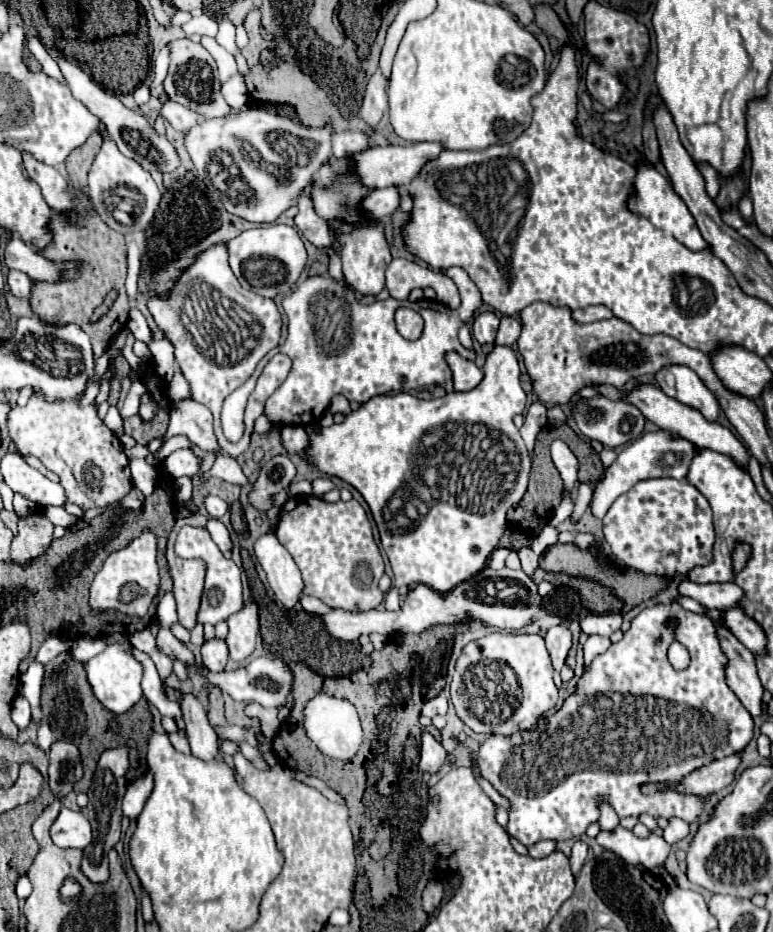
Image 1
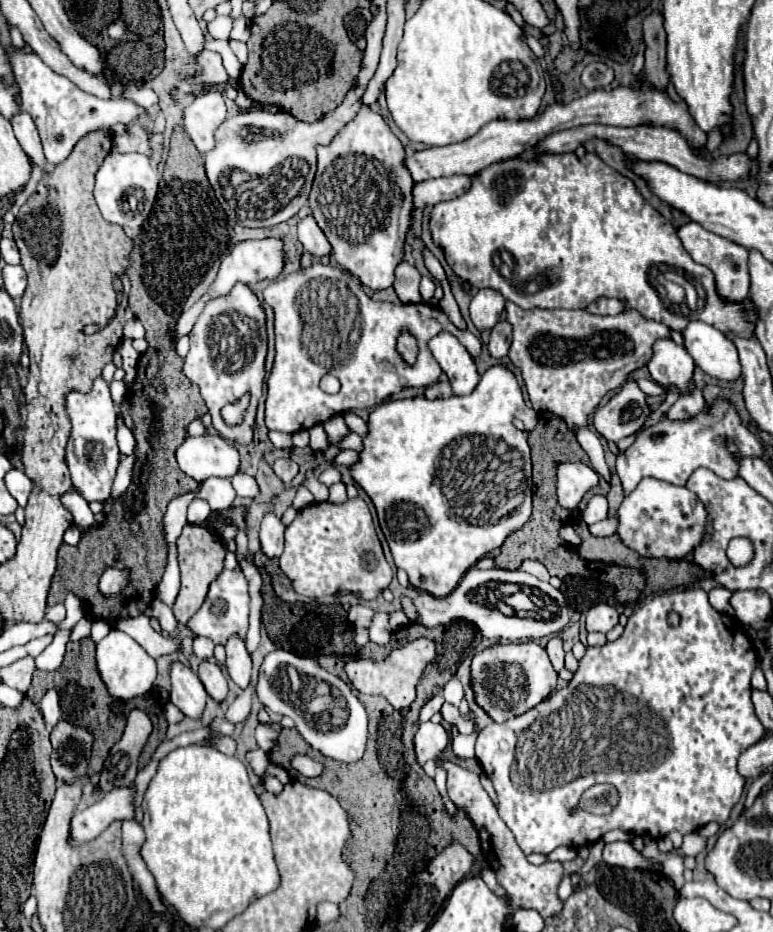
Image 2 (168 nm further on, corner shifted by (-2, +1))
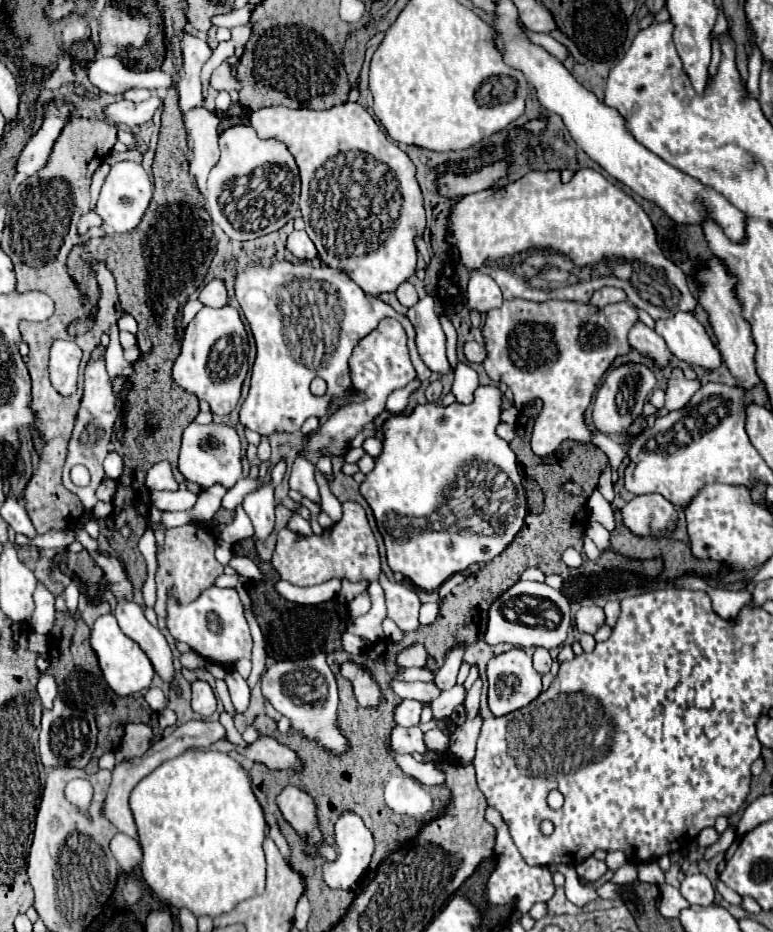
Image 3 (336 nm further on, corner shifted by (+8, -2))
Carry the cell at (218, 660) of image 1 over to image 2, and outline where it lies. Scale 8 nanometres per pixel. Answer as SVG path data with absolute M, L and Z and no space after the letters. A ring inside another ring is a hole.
M205 660L199 664L199 672L197 672L199 680L203 682L207 694L215 700L215 702L223 702L227 696L227 678L221 670L221 666L213 660Z

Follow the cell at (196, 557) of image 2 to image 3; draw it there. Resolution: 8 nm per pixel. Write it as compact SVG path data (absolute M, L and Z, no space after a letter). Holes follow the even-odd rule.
M181 525L181 527L173 527L171 531L167 531L165 535L165 547L159 555L159 571L157 571L157 603L155 603L155 613L159 619L165 619L167 615L167 599L169 593L177 603L191 603L195 601L207 587L211 587L215 583L215 579L223 573L223 565L215 559L215 545L217 541L207 535L201 533L199 537L199 529L195 525Z

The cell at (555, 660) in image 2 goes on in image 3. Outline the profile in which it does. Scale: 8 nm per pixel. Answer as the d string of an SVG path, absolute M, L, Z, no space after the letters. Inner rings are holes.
M537 647L535 653L533 653L533 667L535 667L541 675L545 675L545 673L549 673L551 663L553 663L553 659L551 659L549 651L543 649L543 647Z

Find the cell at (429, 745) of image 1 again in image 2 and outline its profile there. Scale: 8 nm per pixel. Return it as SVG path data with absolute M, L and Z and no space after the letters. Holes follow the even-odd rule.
M433 722L419 724L413 738L417 762L423 766L429 758L437 758L445 750L447 742L449 742L449 734L441 724L433 724Z

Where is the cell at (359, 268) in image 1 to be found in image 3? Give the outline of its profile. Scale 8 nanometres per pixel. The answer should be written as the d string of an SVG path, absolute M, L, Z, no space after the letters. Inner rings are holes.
M343 103L325 111L313 111L313 109L289 109L289 107L265 107L259 111L251 113L251 125L257 129L259 137L269 139L275 137L279 141L283 141L289 151L293 153L299 173L301 173L301 213L303 213L303 221L305 221L305 231L311 237L311 241L315 243L319 257L333 269L341 269L345 271L367 295L379 295L379 293L391 293L395 291L403 281L407 281L413 273L415 273L415 265L417 265L417 249L413 243L413 237L417 231L425 229L425 209L423 209L423 199L421 199L421 191L419 185L415 181L415 167L411 163L411 159L407 157L407 153L403 153L393 141L387 139L387 135L381 131L381 127L373 121L373 117L367 113L365 107L361 107L359 103Z

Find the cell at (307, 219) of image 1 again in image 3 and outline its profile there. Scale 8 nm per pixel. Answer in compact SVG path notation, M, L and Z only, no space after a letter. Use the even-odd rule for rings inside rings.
M293 231L287 239L287 249L297 257L297 259L315 259L317 257L317 249L313 245L313 241L309 239L309 235L305 231Z

